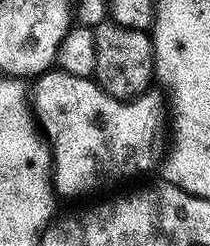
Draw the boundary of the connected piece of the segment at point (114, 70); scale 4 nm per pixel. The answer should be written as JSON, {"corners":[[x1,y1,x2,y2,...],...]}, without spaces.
{"corners":[[105,19,92,29,94,41,94,80,106,95,119,101,134,101,149,92,154,81,154,55,152,38,143,29,131,29]]}

